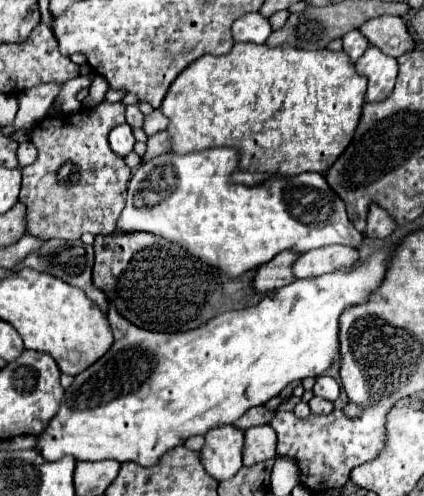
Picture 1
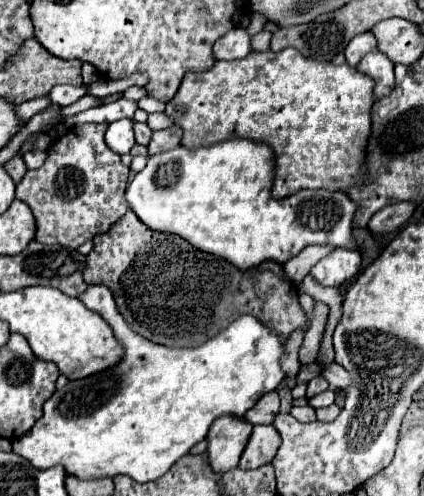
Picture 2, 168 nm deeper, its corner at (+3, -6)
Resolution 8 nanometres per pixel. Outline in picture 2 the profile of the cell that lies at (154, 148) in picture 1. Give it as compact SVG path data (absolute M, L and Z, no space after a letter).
M171 125L169 129L161 129L161 131L153 131L151 143L149 143L149 155L157 155L161 151L169 151L175 149L181 143L181 127Z

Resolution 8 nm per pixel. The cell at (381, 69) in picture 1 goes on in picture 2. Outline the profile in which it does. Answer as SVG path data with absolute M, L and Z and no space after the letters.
M371 51L367 53L359 65L357 71L369 75L375 81L375 97L385 97L393 91L395 87L395 77L393 77L393 63L391 59L381 53L381 51Z

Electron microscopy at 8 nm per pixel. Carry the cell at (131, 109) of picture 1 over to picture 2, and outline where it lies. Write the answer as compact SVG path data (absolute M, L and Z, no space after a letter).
M135 123L135 139L139 145L149 145L149 139L151 139L151 129L147 123Z

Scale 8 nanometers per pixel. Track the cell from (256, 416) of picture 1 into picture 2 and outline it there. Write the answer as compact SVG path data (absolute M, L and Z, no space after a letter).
M271 391L271 393L263 395L255 403L255 407L251 407L247 411L245 419L249 423L253 423L253 425L259 425L259 423L265 423L267 425L267 423L273 423L273 419L275 419L277 413L279 413L279 395L275 391Z

